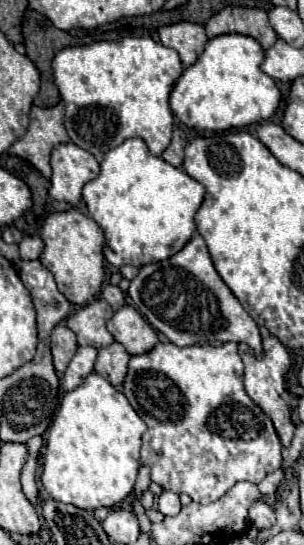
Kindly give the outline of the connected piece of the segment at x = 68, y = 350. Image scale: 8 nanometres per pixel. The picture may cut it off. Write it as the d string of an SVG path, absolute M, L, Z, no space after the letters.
M58 323L58 327L54 327L52 331L52 359L54 359L54 369L58 373L62 373L66 369L66 365L70 363L70 359L74 357L78 345L76 345L76 335L64 325Z

